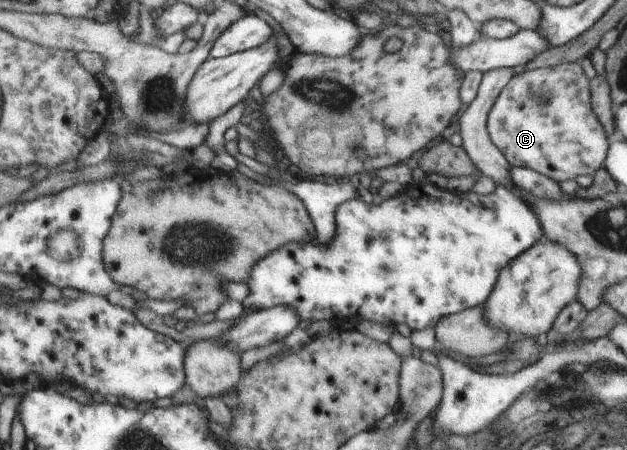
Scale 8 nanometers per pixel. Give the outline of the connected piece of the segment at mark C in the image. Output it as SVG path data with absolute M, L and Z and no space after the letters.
M577 62L513 74L486 117L486 130L509 166L526 167L554 179L556 183L578 175L591 176L602 167L608 151L605 132L589 107L585 75Z

